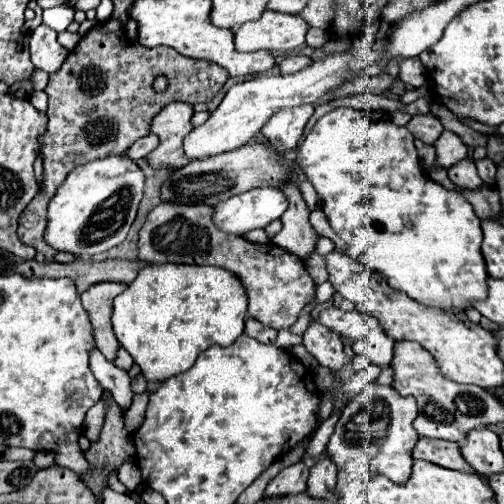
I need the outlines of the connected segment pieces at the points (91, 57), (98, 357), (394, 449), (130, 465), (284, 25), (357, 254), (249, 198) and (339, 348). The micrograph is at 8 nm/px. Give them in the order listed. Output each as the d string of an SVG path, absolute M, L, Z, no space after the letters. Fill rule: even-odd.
M110 18L96 24L96 28L82 36L78 46L68 54L62 68L50 74L44 90L48 94L48 130L40 138L44 144L44 192L40 192L20 216L20 240L38 248L38 252L52 262L56 252L44 240L44 230L48 226L46 208L66 174L88 160L128 150L138 138L150 134L154 116L166 104L174 100L188 104L210 102L226 80L228 72L214 62L186 58L172 52L172 48L144 48L140 44L130 44L118 20ZM158 74L164 74L170 82L168 90L162 94L152 90L152 78Z
M92 346L88 350L88 356L90 356L90 368L96 376L96 380L100 382L100 386L108 392L112 392L114 400L118 402L118 406L124 410L130 406L132 402L132 390L130 390L130 376L128 376L128 370L122 370L118 366L114 366L112 362L108 362L100 350L96 346Z
M376 380L370 382L356 398L352 398L342 410L342 416L326 448L338 468L338 482L334 492L344 496L350 492L350 488L370 482L376 472L396 480L396 484L408 480L412 468L412 448L416 438L420 438L412 426L416 414L416 400L412 396L400 396L392 386L382 386Z
M134 460L130 462L124 462L118 470L118 480L128 488L128 490L136 490L140 486L140 470L138 470L138 464Z
M266 10L258 20L238 28L234 44L240 52L292 52L304 44L306 30L308 26L300 16Z
M336 108L336 110L328 112L328 114L324 114L322 118L318 118L314 128L310 130L306 140L302 142L302 146L300 146L298 154L296 154L296 162L300 164L304 176L308 178L308 182L314 186L316 194L320 196L320 208L326 214L332 230L344 240L346 254L352 260L360 262L364 268L368 268L372 272L380 272L388 280L388 284L392 288L406 292L412 300L416 300L420 304L428 304L428 306L444 308L444 310L466 310L466 308L472 308L474 302L480 302L480 300L484 300L488 296L488 272L486 272L486 262L484 262L484 256L482 256L482 250L480 250L480 244L482 244L480 218L476 216L470 202L466 202L462 198L460 192L448 190L448 188L440 186L438 182L434 182L432 178L428 178L428 174L422 170L422 166L418 162L414 136L404 126L396 126L390 120L388 114L366 112L366 110L356 110L356 108Z
M254 188L216 204L212 222L222 232L244 236L280 218L286 208L288 202L276 188Z
M314 318L304 334L302 344L322 366L326 366L330 370L340 370L344 364L350 362L344 354L342 338L336 332L332 332L330 328L316 322Z

